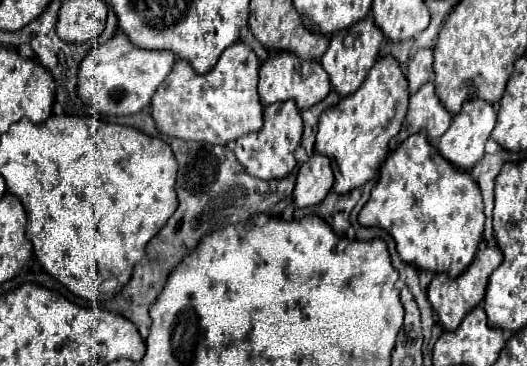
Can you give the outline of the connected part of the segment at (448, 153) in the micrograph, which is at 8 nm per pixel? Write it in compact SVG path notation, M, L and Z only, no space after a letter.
M470 99L468 103L464 103L460 113L454 115L450 129L440 137L438 149L452 165L456 165L460 169L472 169L484 157L484 147L486 147L486 141L488 141L494 125L496 125L496 111L494 111L492 103L488 103L484 99Z

